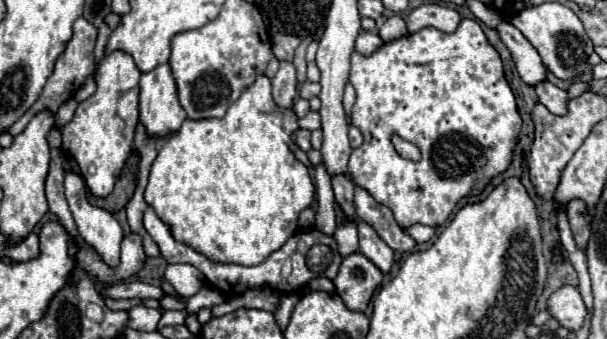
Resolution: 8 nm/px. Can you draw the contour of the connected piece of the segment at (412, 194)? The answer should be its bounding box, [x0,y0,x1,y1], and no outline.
[348,19,522,229]

